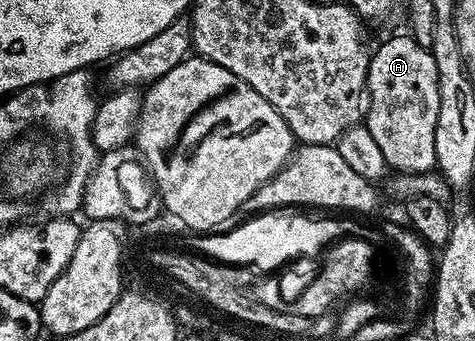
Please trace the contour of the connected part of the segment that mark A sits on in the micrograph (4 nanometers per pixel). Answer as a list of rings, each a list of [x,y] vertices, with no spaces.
[[[412,35],[405,37],[389,37],[378,49],[372,50],[369,58],[369,70],[367,71],[367,108],[363,113],[363,123],[371,131],[375,144],[379,151],[383,151],[383,159],[389,165],[390,170],[397,173],[432,173],[437,169],[437,156],[435,155],[435,127],[439,123],[439,75],[435,71],[435,59],[432,52],[426,46],[421,45]]]

